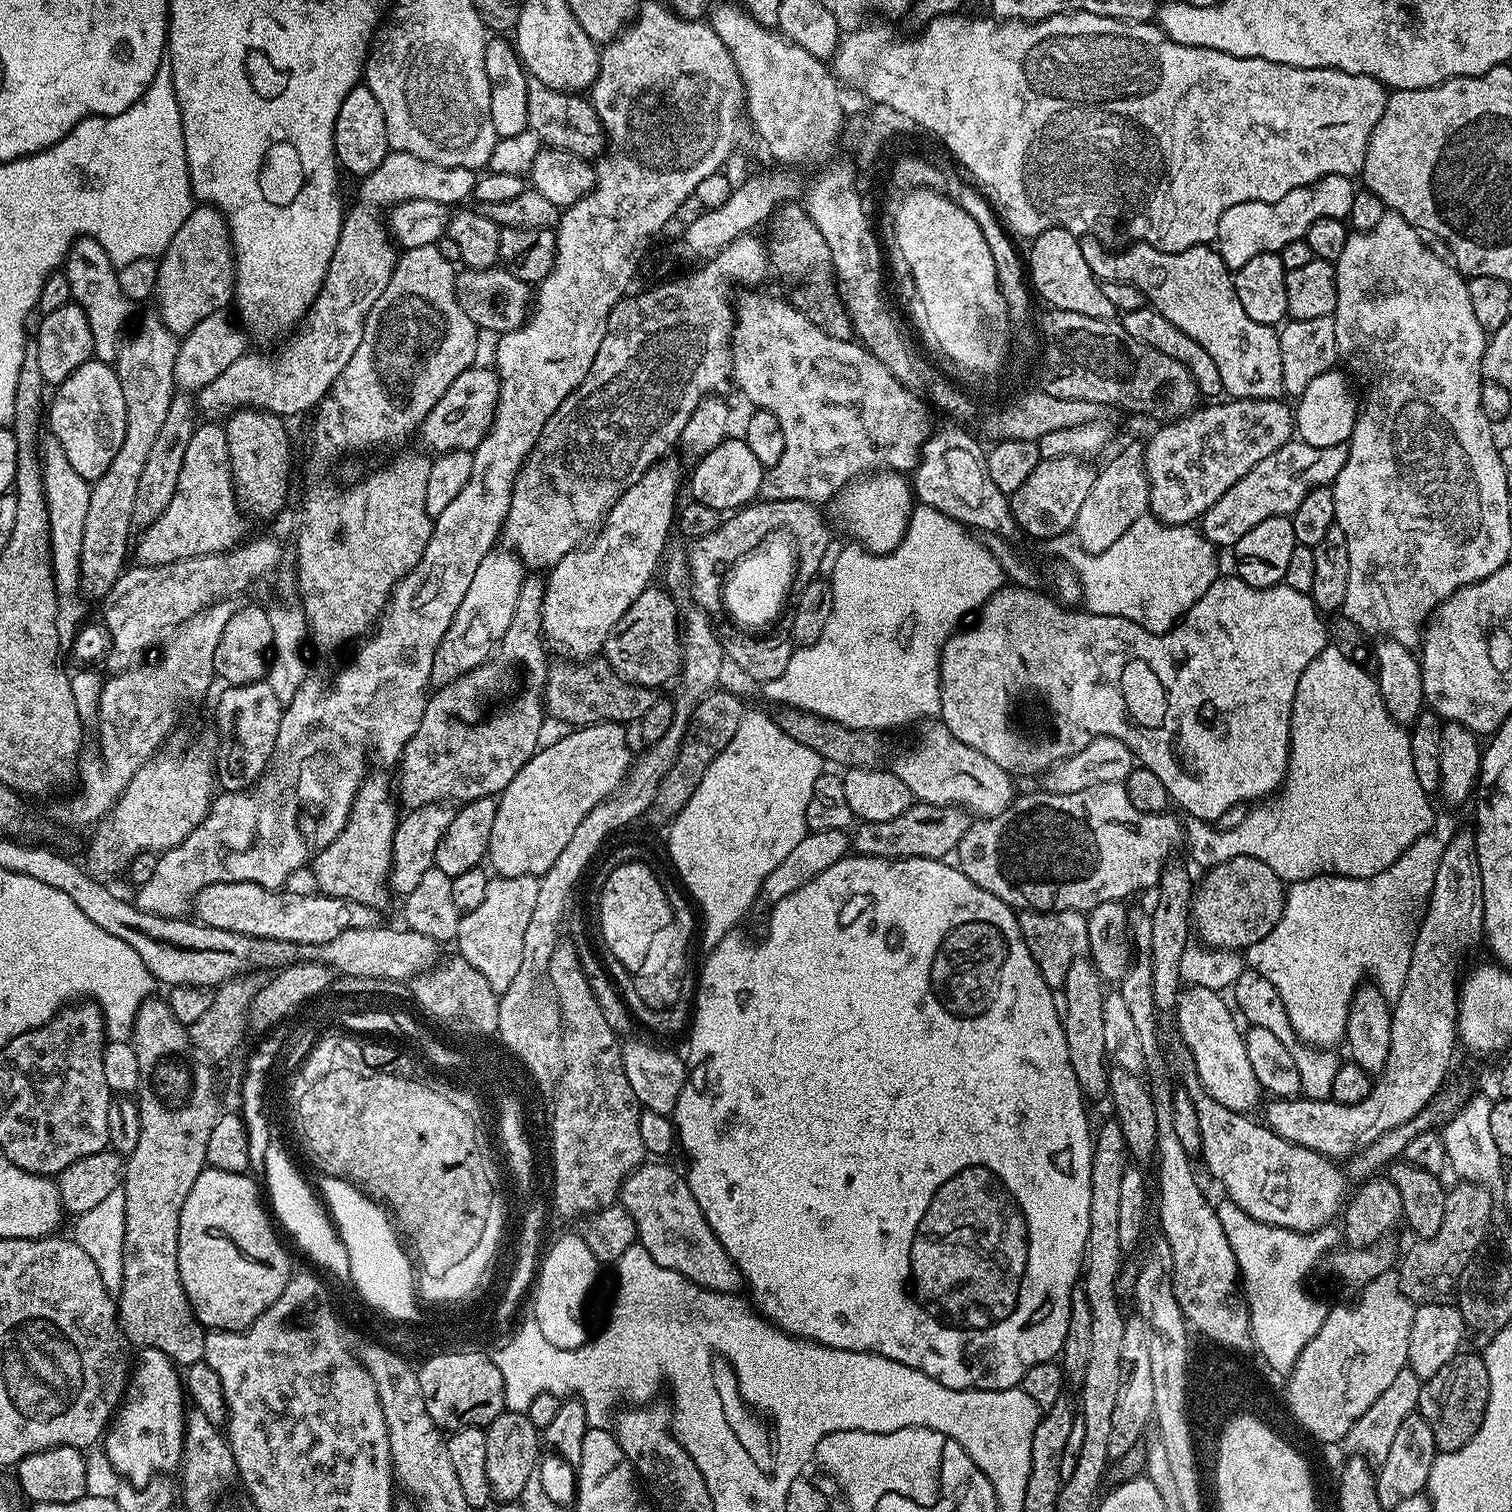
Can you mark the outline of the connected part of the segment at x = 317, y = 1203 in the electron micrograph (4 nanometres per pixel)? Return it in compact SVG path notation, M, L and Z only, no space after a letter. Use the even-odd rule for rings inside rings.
M278 1135L269 1138L265 1156L264 1186L268 1194L268 1204L275 1219L294 1238L301 1250L318 1266L334 1274L338 1280L349 1281L350 1262L345 1244L332 1222L331 1215L319 1195L306 1182L297 1166L292 1162Z

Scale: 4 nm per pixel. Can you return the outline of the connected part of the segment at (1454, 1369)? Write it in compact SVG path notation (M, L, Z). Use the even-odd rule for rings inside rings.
M1457 1352L1450 1362L1446 1362L1446 1366L1442 1366L1442 1370L1438 1370L1438 1374L1423 1381L1420 1386L1416 1406L1420 1416L1430 1422L1436 1450L1440 1454L1462 1450L1462 1446L1466 1446L1466 1442L1478 1434L1484 1421L1490 1398L1490 1374L1483 1355L1472 1352Z

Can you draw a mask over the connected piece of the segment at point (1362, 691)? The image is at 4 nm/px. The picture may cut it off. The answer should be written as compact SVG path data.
M1335 646L1324 648L1318 654L1318 658L1314 658L1314 662L1310 662L1310 666L1306 666L1306 670L1298 682L1298 690L1294 694L1292 712L1300 712L1300 716L1296 716L1296 736L1312 736L1312 748L1336 748L1336 760L1340 760L1340 784L1324 784L1324 780L1320 780L1320 784L1316 784L1316 780L1308 780L1308 772L1312 772L1312 764L1308 764L1308 768L1304 768L1304 764L1300 764L1300 760L1304 760L1304 756L1300 756L1300 752L1308 752L1308 760L1312 760L1312 748L1300 748L1300 744L1290 742L1288 744L1287 771L1283 776L1282 787L1278 792L1280 797L1277 800L1268 798L1257 803L1253 807L1257 808L1245 820L1238 821L1233 828L1228 828L1225 832L1196 832L1193 834L1192 860L1196 864L1201 864L1201 869L1213 868L1222 862L1230 862L1239 856L1249 856L1250 858L1258 858L1258 862L1266 862L1266 866L1270 866L1270 870L1274 870L1274 874L1278 874L1278 878L1285 882L1309 880L1321 874L1368 880L1374 874L1389 868L1413 842L1422 838L1422 834L1433 831L1438 812L1437 809L1432 809L1432 804L1428 801L1431 800L1430 793L1422 790L1418 777L1414 775L1414 758L1410 758L1409 729L1397 724L1386 710L1386 706L1382 702L1380 688L1376 685L1375 675L1371 671L1368 673L1366 669L1359 668L1340 648L1335 648Z

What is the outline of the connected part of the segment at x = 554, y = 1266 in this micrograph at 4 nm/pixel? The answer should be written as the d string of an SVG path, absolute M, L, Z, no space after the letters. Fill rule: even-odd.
M560 1236L552 1244L552 1249L543 1253L538 1265L538 1275L534 1281L536 1301L530 1308L531 1315L538 1322L538 1330L553 1346L559 1348L580 1348L589 1343L588 1328L584 1325L584 1307L588 1304L588 1295L600 1276L602 1263L591 1252L585 1237Z

